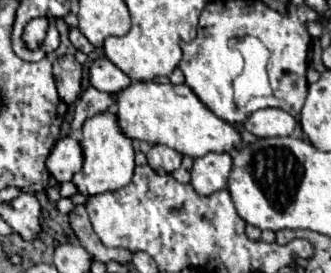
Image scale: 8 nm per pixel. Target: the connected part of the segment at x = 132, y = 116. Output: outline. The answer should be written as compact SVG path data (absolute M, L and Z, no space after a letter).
M138 81L118 93L116 115L122 131L138 141L148 141L150 145L168 145L180 155L192 159L206 153L230 153L242 145L240 131L216 117L188 85L160 85L152 81Z

